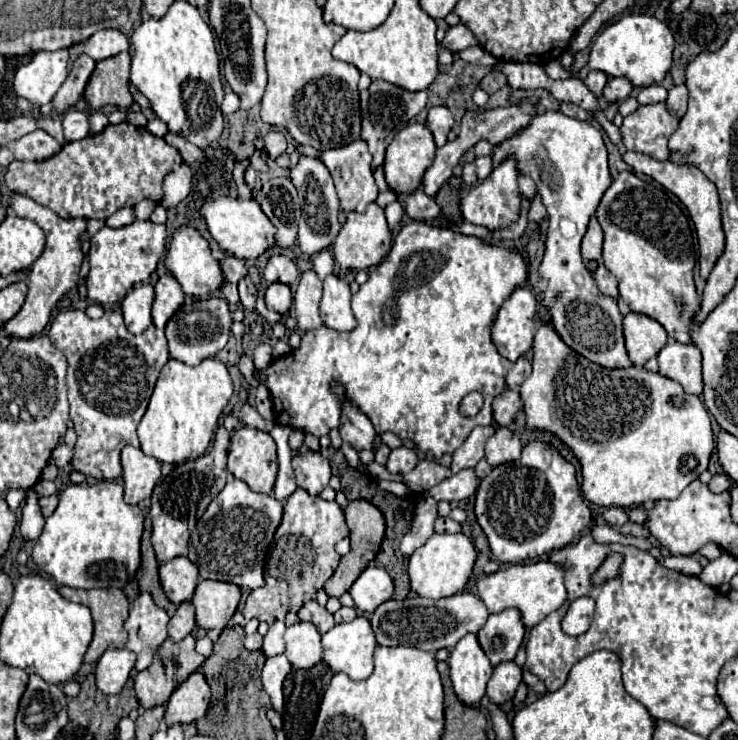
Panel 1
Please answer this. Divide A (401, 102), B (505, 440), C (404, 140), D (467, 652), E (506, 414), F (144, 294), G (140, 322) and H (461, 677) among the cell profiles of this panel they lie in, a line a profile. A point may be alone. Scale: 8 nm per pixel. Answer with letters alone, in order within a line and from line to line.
A
B
C
D H
E
F G

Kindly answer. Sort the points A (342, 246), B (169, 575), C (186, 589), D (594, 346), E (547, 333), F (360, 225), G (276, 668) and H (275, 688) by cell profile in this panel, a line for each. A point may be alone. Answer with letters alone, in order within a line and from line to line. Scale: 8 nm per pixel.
A F
B C
D
E
G H

